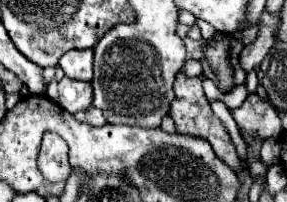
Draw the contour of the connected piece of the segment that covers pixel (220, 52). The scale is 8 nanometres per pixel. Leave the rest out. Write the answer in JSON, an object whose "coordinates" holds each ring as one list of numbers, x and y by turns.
{"coordinates":[[217,33,209,43,207,43,207,51,205,51,213,71,219,77,219,87,221,91,231,91,233,89,233,69,229,65,229,35]]}

